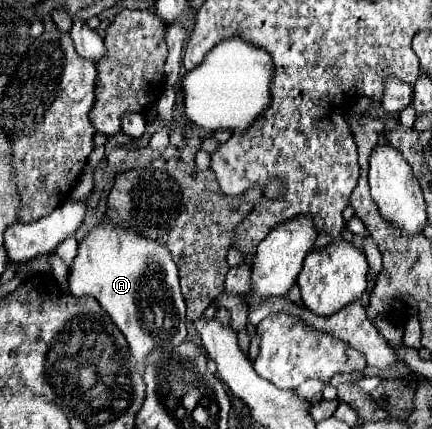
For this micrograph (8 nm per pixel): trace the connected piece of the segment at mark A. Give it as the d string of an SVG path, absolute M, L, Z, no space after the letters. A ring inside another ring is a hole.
M113 219L93 227L79 243L77 255L69 267L69 289L75 297L91 295L99 301L125 335L139 373L145 371L151 351L171 351L187 337L185 301L181 297L177 265L171 253L163 243L119 227Z

